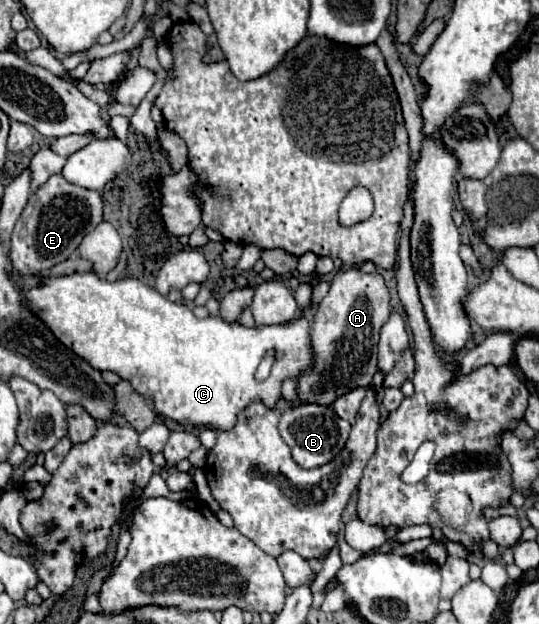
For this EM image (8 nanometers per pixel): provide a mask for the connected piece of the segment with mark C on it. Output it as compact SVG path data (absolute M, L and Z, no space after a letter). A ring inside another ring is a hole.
M73 273L69 277L53 277L53 281L45 281L45 285L37 285L37 281L41 281L39 277L21 277L21 283L23 285L29 285L29 291L23 291L25 293L25 303L29 305L29 309L33 309L33 313L37 313L47 325L49 329L53 329L53 335L67 347L71 349L73 353L77 353L81 359L85 359L93 369L99 369L99 371L113 371L117 373L121 379L129 381L131 387L153 401L153 411L165 419L171 419L187 429L199 429L199 427L211 427L211 429L217 429L217 431L229 431L235 427L237 423L237 415L247 409L251 403L255 401L261 401L267 409L275 409L281 401L283 401L283 395L281 395L281 383L287 379L287 381L297 381L301 375L305 375L307 371L313 369L313 349L311 349L311 323L305 319L305 317L295 317L287 323L281 323L281 325L261 325L261 327L245 327L241 325L239 321L233 321L233 323L227 323L225 319L221 317L195 317L193 311L183 303L183 301L169 301L165 295L157 293L153 287L141 283L139 279L121 279L121 281L115 281L115 283L109 283L105 279L99 279L95 273ZM267 351L273 351L275 353L275 363L271 367L271 373L265 381L257 381L255 379L255 371L261 363L261 359L267 355Z

